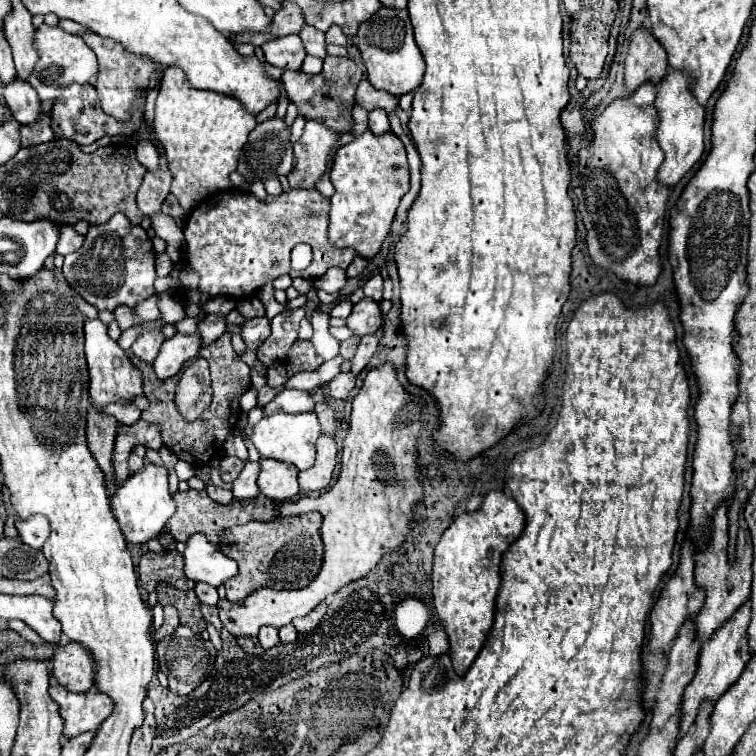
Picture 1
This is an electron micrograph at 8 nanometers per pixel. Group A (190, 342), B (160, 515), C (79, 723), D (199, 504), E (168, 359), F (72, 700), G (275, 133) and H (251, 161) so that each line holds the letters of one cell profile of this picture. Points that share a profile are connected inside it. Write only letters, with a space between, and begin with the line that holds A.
A E
B
C F
D
G H

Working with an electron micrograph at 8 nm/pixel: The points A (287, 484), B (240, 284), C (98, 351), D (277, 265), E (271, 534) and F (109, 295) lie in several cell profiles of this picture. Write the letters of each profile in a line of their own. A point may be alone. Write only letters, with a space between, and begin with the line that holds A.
A
B D
C
E
F

